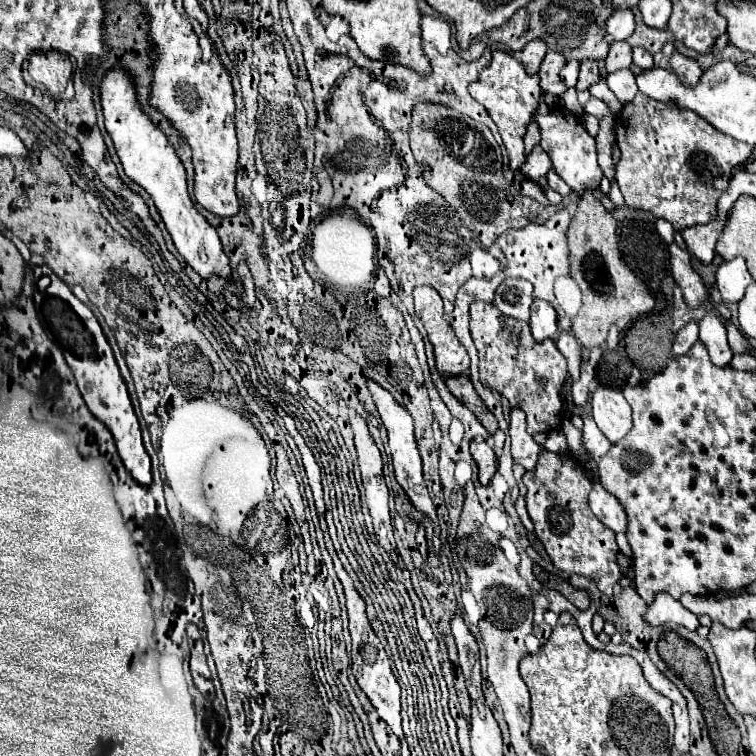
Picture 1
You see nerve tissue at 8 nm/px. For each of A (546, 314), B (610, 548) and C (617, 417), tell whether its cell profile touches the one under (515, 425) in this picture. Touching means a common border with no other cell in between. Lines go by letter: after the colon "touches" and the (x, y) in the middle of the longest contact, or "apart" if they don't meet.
A: apart
B: touches (536, 461)
C: apart

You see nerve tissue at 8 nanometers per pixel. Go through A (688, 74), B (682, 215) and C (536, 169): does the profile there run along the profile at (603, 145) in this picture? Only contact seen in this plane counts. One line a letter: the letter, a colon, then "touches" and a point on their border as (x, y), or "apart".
A: apart
B: touches (614, 128)
C: apart

